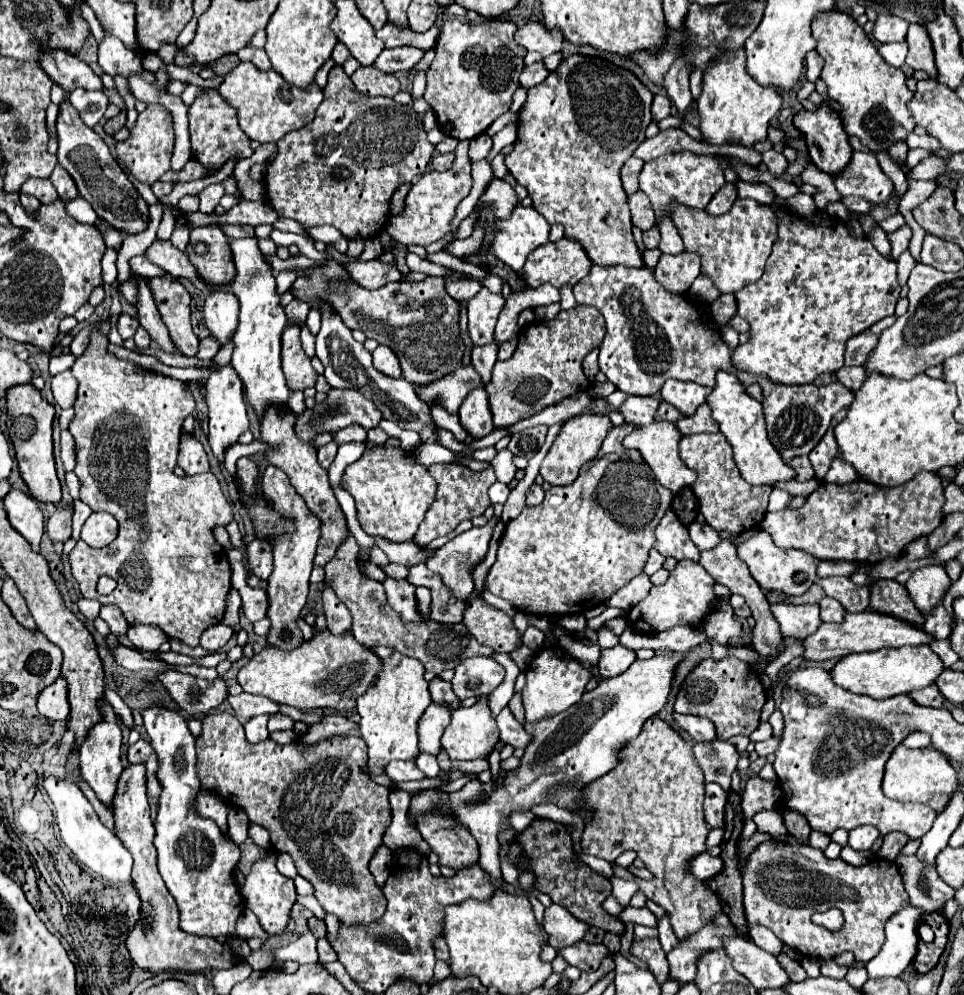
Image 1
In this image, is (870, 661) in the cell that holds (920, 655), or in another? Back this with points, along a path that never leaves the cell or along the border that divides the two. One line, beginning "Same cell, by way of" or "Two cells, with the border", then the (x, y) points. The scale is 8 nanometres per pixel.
Same cell, by way of (895, 671)

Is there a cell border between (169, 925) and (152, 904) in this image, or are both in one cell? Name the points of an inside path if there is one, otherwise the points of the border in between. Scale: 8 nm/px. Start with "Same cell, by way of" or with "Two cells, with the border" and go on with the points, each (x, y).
Same cell, by way of (163, 915)

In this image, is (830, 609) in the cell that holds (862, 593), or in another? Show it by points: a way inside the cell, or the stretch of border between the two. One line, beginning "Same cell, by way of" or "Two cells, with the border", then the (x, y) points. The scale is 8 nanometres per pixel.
Two cells, with the border (826, 595), (828, 597), (831, 597), (832, 599), (838, 600), (843, 605), (844, 611), (846, 611), (846, 613)

